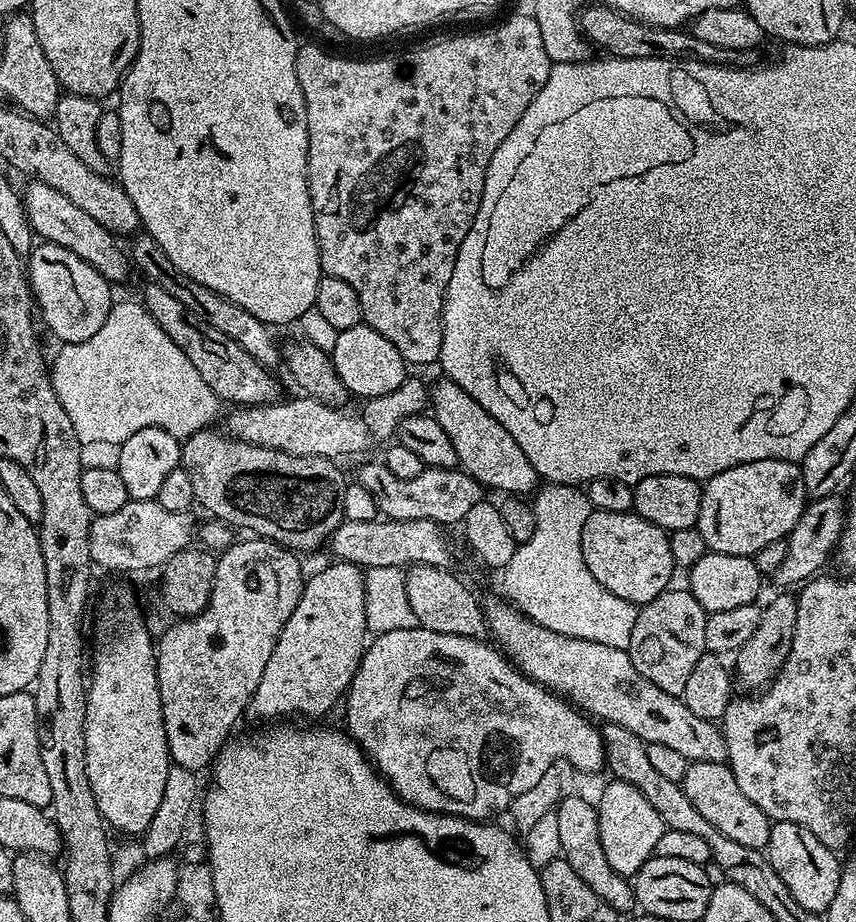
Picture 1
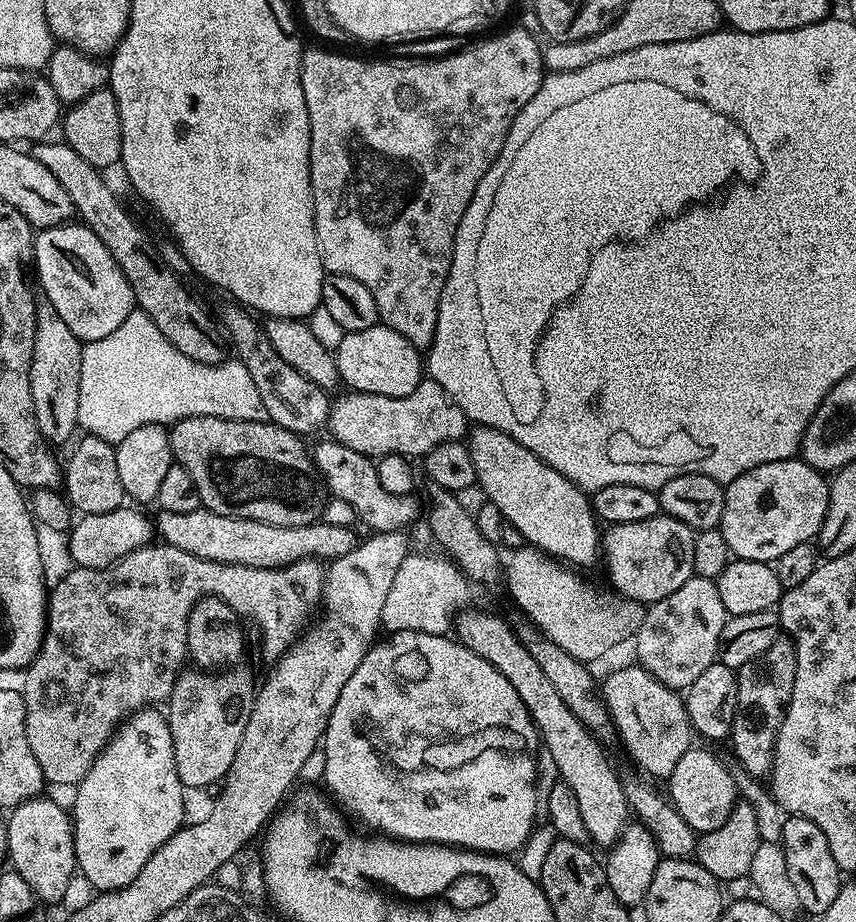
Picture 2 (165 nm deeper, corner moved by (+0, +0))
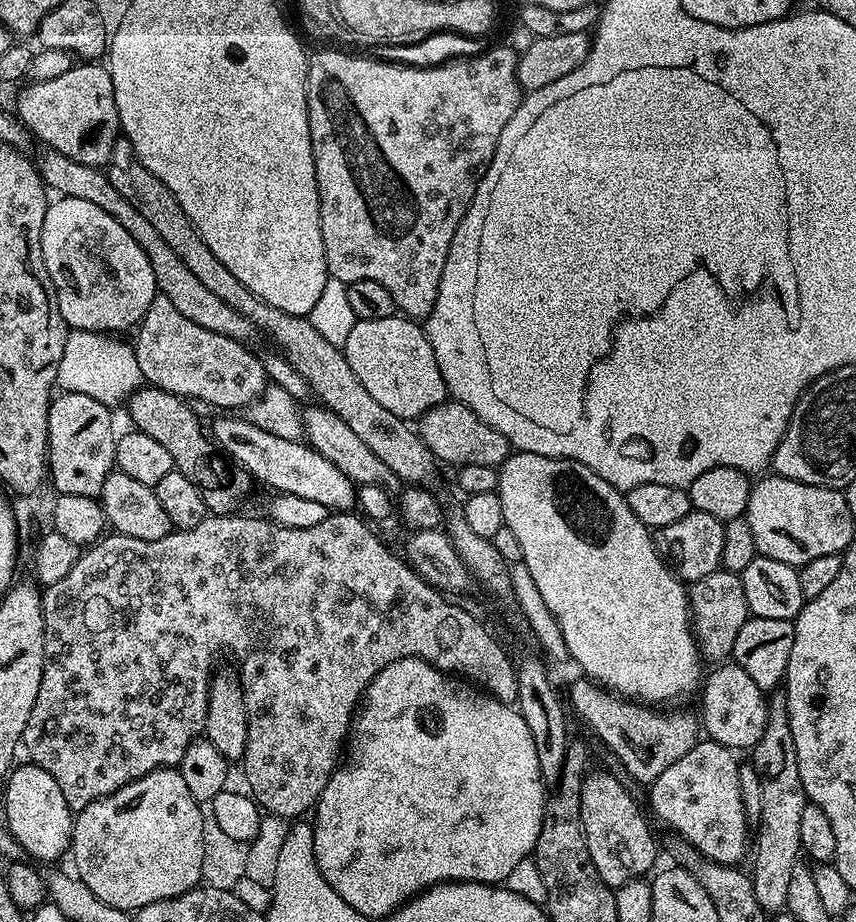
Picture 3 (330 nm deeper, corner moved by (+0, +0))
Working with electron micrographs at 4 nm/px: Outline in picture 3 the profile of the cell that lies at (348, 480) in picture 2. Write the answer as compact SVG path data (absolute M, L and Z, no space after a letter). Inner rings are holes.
M220 414L210 424L210 435L216 441L216 447L231 458L239 467L251 474L257 485L265 484L276 494L287 494L298 498L310 498L310 502L322 502L333 513L352 512L357 507L357 485L338 468L334 462L322 458L307 442L299 444L296 440L287 440L284 434L266 434L254 426L247 418L236 414Z

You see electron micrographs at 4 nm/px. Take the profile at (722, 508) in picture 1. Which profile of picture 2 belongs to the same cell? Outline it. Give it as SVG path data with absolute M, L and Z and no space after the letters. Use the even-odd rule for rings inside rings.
M803 458L766 462L762 466L754 466L754 470L746 470L746 474L738 474L738 478L725 487L719 526L722 538L726 538L729 553L737 560L757 560L766 564L774 562L793 546L815 541L826 518L828 485L825 473L810 467Z

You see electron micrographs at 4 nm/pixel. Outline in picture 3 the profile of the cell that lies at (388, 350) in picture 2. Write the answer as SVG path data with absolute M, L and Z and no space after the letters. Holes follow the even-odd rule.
M397 314L390 318L357 320L343 350L346 362L350 362L350 370L358 374L358 382L362 382L366 391L380 405L386 406L390 414L398 414L398 418L415 421L449 399L434 350L423 327L415 319Z

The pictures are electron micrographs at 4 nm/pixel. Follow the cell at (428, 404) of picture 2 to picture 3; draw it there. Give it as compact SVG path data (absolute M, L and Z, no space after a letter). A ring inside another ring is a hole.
M445 402L434 406L425 416L419 417L418 431L422 442L432 451L437 461L453 466L490 466L499 469L504 459L510 455L510 445L506 434L498 434L494 426L486 426L474 410L459 402Z

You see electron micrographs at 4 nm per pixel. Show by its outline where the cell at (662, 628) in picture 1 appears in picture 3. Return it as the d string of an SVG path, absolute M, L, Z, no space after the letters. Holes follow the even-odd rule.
M717 570L706 578L695 581L688 588L688 607L691 613L691 624L696 646L705 661L724 662L734 650L734 641L738 638L738 630L750 619L746 606L746 593L742 590L742 582L735 572Z

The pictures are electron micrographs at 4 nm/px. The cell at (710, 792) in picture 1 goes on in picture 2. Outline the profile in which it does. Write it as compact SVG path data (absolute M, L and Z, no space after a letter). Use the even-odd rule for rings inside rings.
M699 746L689 748L686 754L682 754L682 758L678 758L678 766L674 766L674 770L666 777L666 784L668 784L667 798L671 800L672 805L678 810L678 814L682 814L682 818L686 818L686 822L697 834L718 830L718 826L722 826L722 822L726 822L726 818L730 818L732 807L738 803L736 783L729 765L724 765L714 753L707 752L706 749L699 748Z

